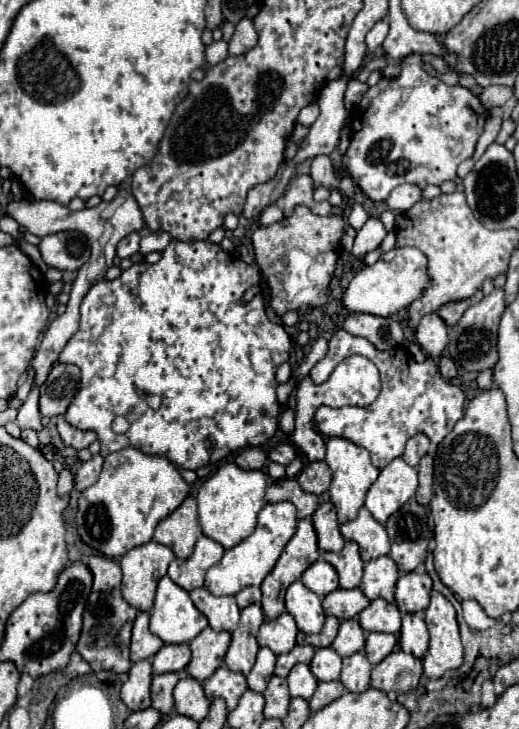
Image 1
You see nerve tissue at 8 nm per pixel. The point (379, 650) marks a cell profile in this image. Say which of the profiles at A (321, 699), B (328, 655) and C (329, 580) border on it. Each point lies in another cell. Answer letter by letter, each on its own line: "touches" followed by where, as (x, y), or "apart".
A: apart
B: apart
C: apart

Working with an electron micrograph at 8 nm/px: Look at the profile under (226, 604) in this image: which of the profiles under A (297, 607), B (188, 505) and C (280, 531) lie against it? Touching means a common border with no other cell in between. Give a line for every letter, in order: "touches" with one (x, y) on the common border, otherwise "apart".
A: apart
B: apart
C: touches (216, 595)

